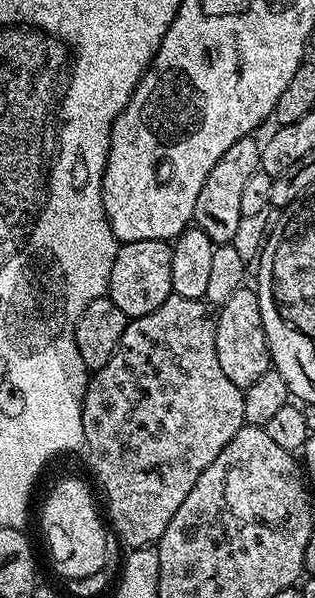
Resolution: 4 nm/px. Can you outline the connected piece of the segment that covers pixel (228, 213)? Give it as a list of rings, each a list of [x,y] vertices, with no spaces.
[[[251,136],[236,140],[236,144],[232,144],[232,148],[228,148],[228,152],[224,152],[224,156],[220,156],[220,160],[216,160],[216,168],[212,168],[212,172],[208,172],[208,180],[204,180],[204,188],[200,188],[200,196],[196,196],[193,225],[205,232],[216,244],[233,243],[238,229],[244,225],[244,219],[240,212],[240,195],[242,189],[246,187],[247,181],[252,177],[252,172],[256,172],[260,168],[262,160],[262,147],[259,139],[256,139],[257,137]]]

